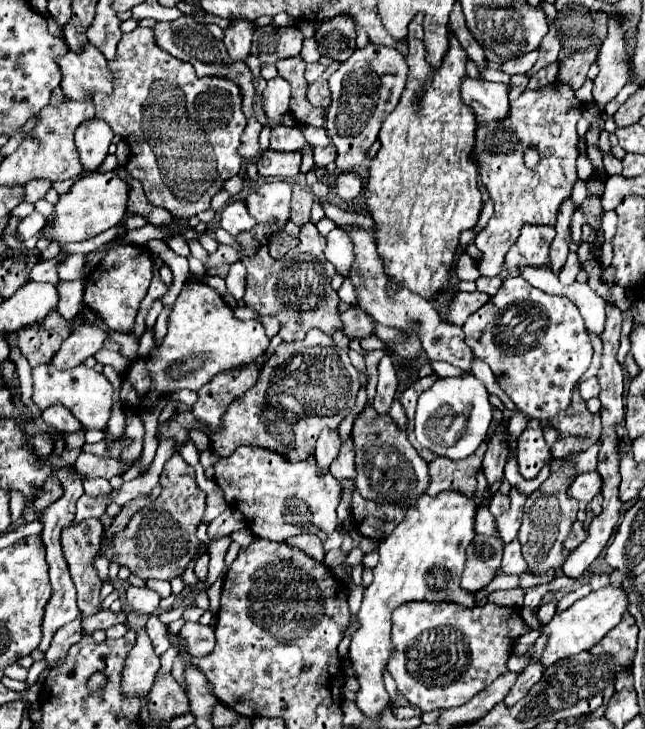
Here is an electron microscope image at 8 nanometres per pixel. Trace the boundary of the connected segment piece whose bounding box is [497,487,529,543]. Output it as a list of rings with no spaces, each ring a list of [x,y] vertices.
[[[511,487],[511,507],[497,517],[497,529],[501,533],[501,539],[503,543],[511,543],[515,537],[517,537],[517,529],[521,527],[521,517],[523,517],[523,507],[525,507],[525,501],[529,499],[529,495],[523,495],[519,493],[515,487]]]

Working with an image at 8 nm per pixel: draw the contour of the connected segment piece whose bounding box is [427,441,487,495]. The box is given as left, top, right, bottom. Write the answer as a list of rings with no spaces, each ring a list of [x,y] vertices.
[[[483,441],[483,445],[479,445],[479,449],[467,459],[449,461],[447,457],[435,457],[429,463],[427,493],[437,495],[439,491],[445,491],[445,489],[461,489],[461,493],[473,493],[477,487],[475,473],[481,467],[485,449],[487,449],[487,443]]]

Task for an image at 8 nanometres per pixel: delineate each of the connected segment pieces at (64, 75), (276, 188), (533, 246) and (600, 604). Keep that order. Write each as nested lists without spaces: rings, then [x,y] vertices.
[[[83,45],[79,53],[67,51],[63,57],[57,59],[61,69],[61,89],[65,97],[77,99],[85,97],[85,93],[111,93],[113,77],[107,69],[105,57],[93,45]]]
[[[273,181],[261,185],[255,193],[251,193],[245,199],[247,211],[251,217],[257,219],[257,223],[273,223],[277,219],[277,225],[283,229],[289,221],[289,205],[291,205],[291,185],[283,181]]]
[[[525,225],[517,243],[505,255],[505,267],[515,271],[519,267],[541,267],[549,257],[549,245],[555,237],[553,227],[543,225]]]
[[[611,585],[605,589],[599,589],[599,591],[591,591],[583,599],[575,601],[569,609],[555,613],[555,617],[543,627],[543,633],[549,637],[549,641],[539,657],[541,667],[547,669],[559,659],[565,659],[565,657],[591,649],[605,637],[605,633],[609,629],[613,629],[613,625],[617,625],[617,621],[621,619],[623,613],[625,613],[625,589],[611,587]]]

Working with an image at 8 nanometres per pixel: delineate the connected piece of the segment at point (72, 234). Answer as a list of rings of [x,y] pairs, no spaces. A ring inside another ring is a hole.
[[[115,171],[109,173],[93,173],[87,177],[81,177],[69,193],[59,197],[59,203],[55,205],[55,221],[49,221],[41,229],[41,237],[49,241],[59,243],[73,243],[83,241],[89,237],[95,237],[111,227],[115,227],[127,209],[129,199],[129,183],[123,181]]]

